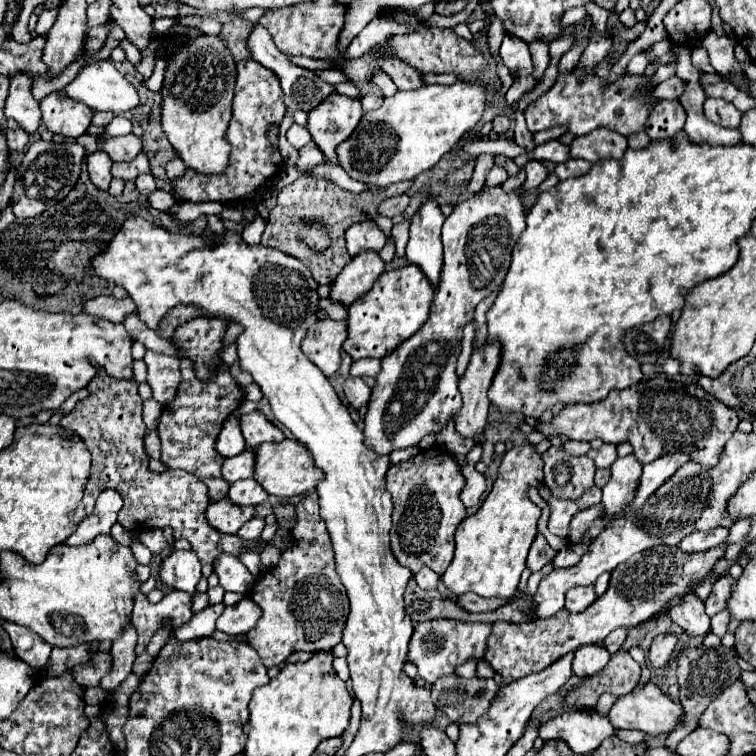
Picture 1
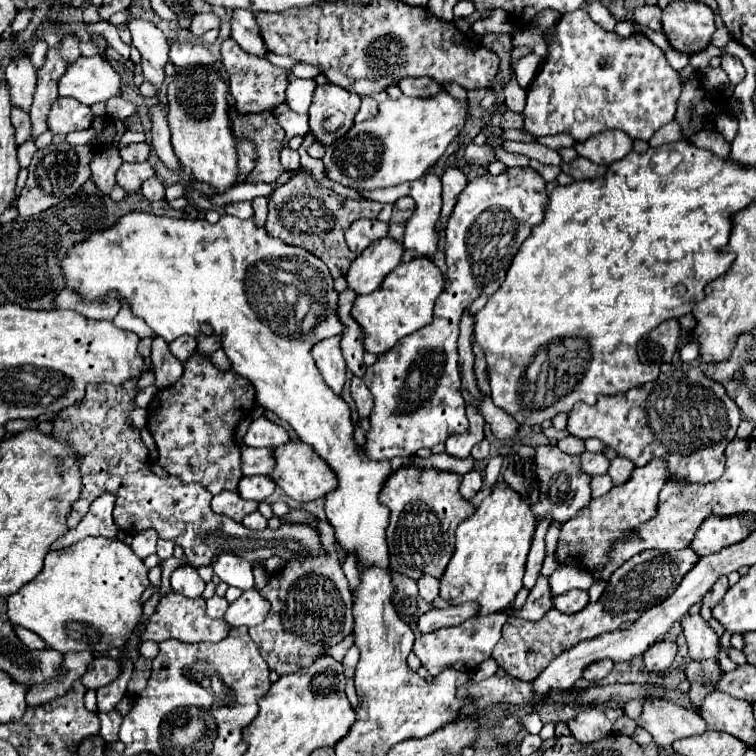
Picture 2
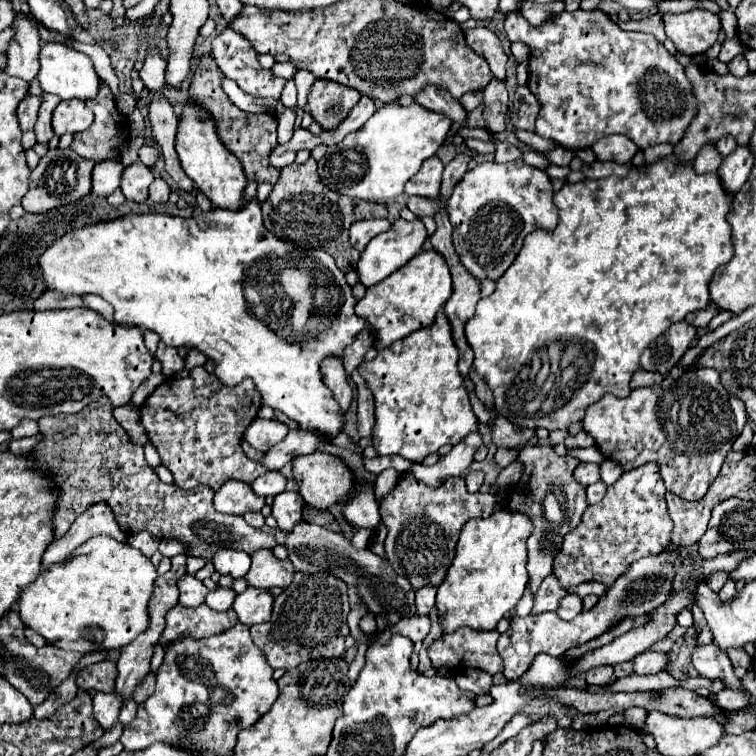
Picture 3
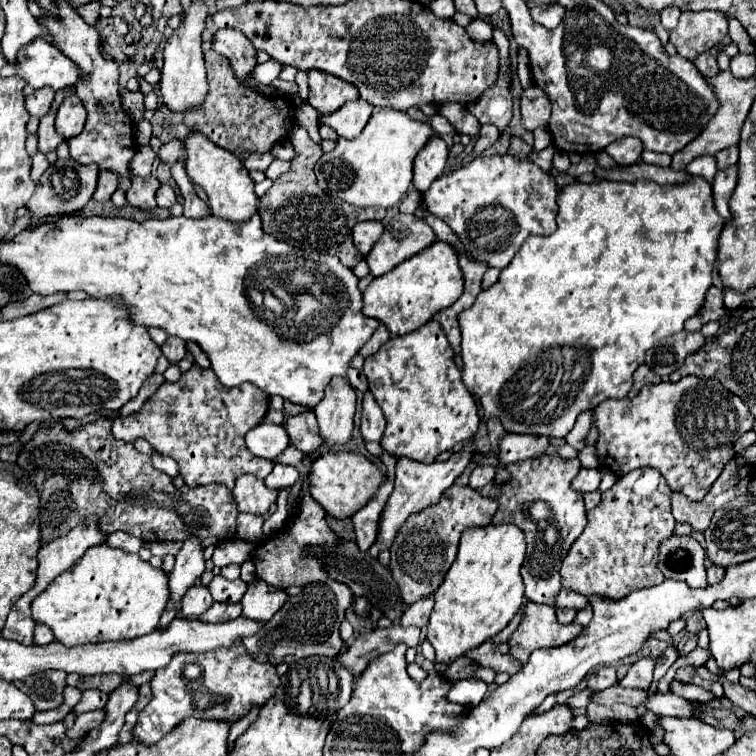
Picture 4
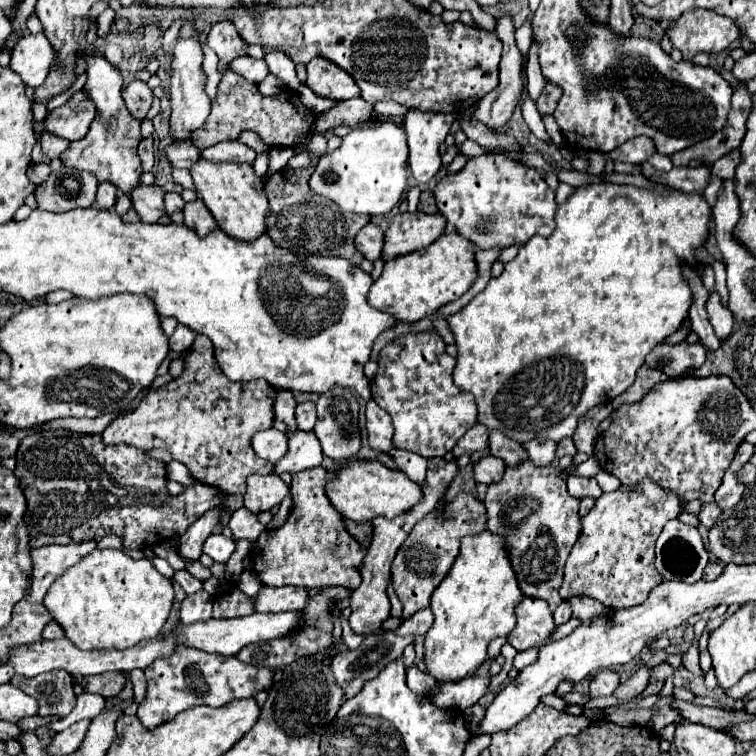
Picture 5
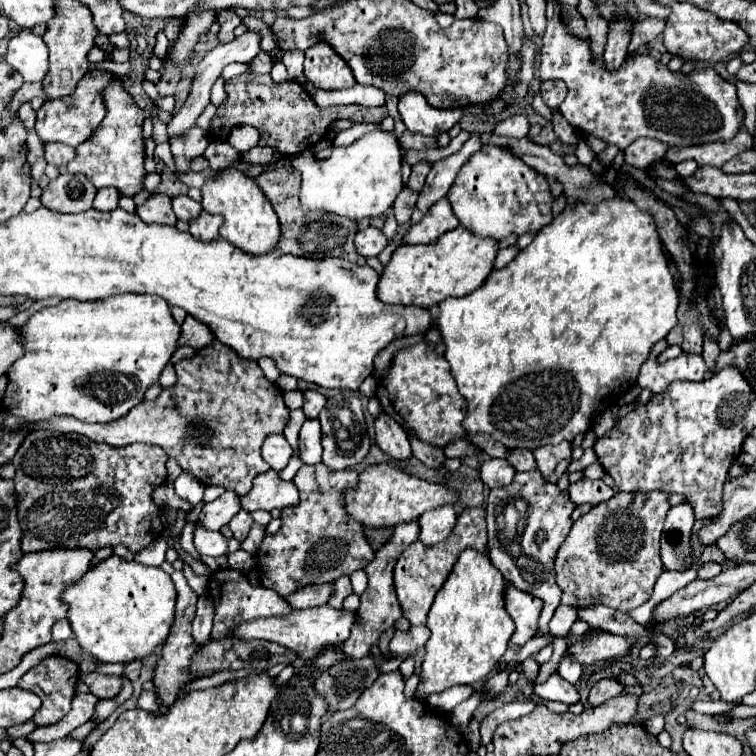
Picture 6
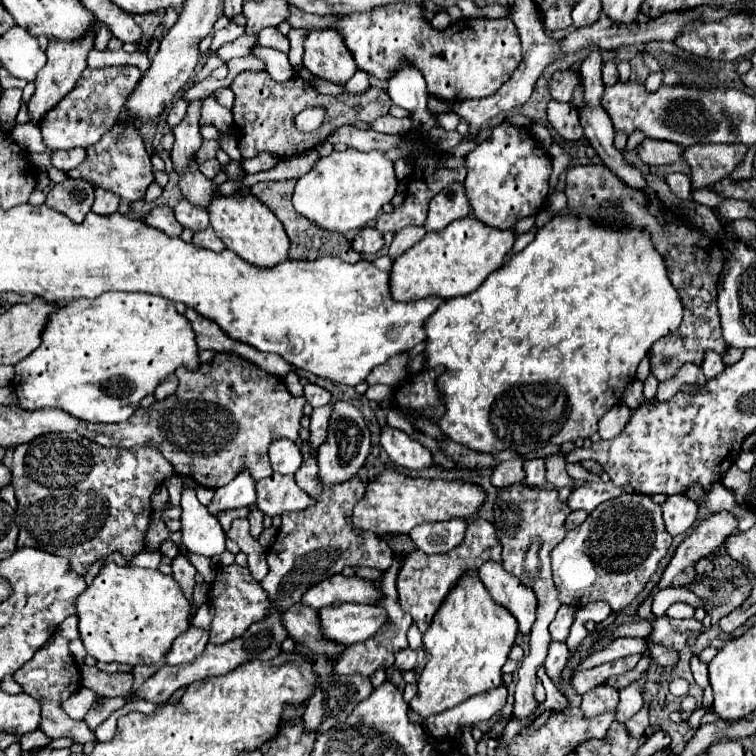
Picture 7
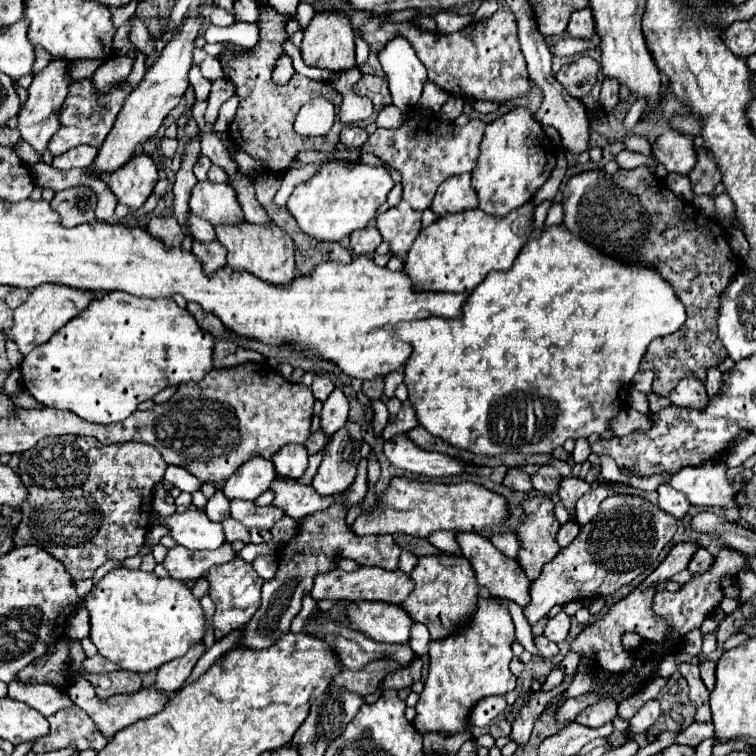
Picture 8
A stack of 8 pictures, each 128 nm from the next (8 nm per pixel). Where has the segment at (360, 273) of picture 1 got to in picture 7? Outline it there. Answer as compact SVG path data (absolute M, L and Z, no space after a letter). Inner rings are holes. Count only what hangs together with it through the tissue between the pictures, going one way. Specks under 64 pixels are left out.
M454 182L450 188L440 190L428 208L428 218L424 222L424 228L428 232L434 230L442 230L446 228L452 220L456 218L464 218L464 216L472 216L472 206L470 200L466 196L466 190L460 182Z

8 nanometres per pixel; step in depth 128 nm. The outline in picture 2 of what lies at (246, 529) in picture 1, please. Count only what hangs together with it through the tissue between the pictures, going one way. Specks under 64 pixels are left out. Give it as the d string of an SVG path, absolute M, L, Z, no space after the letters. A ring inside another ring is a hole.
M252 512L252 514L248 514L244 520L242 520L242 524L246 526L246 528L252 528L252 530L264 530L266 528L266 518L260 514L260 512Z

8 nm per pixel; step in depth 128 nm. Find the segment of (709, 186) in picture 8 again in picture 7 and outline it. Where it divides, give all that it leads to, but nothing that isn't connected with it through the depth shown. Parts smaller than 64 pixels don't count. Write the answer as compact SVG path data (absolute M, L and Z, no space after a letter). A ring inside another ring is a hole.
M696 144L684 150L690 166L692 188L708 188L730 176L742 162L748 148L744 144Z

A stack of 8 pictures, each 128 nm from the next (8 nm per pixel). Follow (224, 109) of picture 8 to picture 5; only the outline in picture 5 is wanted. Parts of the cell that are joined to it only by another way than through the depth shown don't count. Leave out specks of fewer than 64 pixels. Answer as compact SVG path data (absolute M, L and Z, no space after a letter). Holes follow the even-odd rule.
M230 20L216 22L206 38L206 44L218 54L220 75L223 75L232 58L246 54L246 42L240 38L240 34L236 34L236 26Z

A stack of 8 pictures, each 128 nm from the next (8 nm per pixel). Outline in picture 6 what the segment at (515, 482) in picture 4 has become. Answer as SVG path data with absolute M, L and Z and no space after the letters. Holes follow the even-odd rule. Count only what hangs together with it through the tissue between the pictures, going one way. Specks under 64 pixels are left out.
M538 470L518 472L516 480L510 486L490 490L486 500L486 522L488 522L488 556L490 562L502 572L502 576L532 596L538 596L544 602L538 636L548 636L548 622L554 616L554 610L560 604L562 590L554 580L554 558L560 544L566 540L572 528L572 510L576 504L570 502L568 492L560 492L556 484L542 478ZM522 500L528 504L526 526L522 532Z

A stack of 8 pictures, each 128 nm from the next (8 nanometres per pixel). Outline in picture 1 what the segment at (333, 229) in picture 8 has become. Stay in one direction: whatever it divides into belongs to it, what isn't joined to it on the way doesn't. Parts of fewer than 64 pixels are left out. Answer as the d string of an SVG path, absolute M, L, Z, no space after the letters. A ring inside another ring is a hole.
M456 82L452 86L430 84L424 90L396 92L392 98L384 98L378 110L362 116L356 130L336 148L338 164L350 178L368 186L390 186L396 182L412 180L418 174L430 170L464 132L474 128L484 112L482 86L470 82Z

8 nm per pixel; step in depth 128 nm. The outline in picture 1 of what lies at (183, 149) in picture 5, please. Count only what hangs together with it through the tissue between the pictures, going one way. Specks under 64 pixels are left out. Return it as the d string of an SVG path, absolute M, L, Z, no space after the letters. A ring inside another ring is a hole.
M134 134L128 136L118 136L110 138L104 142L104 152L114 160L114 162L124 162L124 160L134 160L142 152L142 142Z

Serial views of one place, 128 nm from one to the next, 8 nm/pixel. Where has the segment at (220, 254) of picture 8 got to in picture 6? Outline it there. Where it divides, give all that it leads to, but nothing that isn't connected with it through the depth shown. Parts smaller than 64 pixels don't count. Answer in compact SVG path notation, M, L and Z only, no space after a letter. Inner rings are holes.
M202 212L200 218L196 218L196 222L190 222L190 234L196 240L202 242L212 242L218 238L218 228L220 228L222 218L220 216L212 216L208 212Z

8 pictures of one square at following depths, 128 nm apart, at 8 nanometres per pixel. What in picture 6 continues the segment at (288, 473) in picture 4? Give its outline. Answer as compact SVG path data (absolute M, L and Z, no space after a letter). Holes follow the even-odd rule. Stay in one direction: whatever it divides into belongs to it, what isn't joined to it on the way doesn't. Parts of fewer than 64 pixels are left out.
M308 418L300 430L300 456L304 464L318 464L322 456L320 446L320 420Z

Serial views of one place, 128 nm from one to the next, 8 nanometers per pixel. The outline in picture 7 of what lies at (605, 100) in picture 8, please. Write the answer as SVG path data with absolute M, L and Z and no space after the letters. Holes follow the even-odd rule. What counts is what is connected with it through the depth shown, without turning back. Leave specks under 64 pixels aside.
M606 62L602 66L602 82L604 86L614 86L618 82L618 72L616 72L616 62Z

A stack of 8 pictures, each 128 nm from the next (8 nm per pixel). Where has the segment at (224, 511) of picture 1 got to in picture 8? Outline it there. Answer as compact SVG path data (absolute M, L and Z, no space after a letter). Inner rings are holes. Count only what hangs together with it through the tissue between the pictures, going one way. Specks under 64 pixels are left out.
M274 480L272 486L274 490L274 506L280 506L286 516L290 518L304 518L314 512L322 512L334 504L334 496L322 496L312 486L304 484L294 484L294 480Z

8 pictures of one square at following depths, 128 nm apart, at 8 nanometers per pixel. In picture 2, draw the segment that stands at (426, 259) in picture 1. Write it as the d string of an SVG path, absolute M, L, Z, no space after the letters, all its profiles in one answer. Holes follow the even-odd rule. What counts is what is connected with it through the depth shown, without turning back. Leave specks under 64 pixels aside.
M284 172L282 178L274 184L274 186L264 186L264 184L248 184L248 182L242 182L242 184L236 184L234 190L230 190L226 196L212 196L212 202L218 204L218 206L224 206L228 202L238 202L238 200L254 200L256 196L270 196L280 184L284 184L294 172ZM428 172L424 174L424 178L418 178L418 180L412 180L412 182L406 182L406 184L400 184L392 190L376 190L376 192L362 192L366 198L370 198L372 201L377 201L382 204L390 203L394 204L399 196L410 196L414 198L416 204L415 211L408 220L408 223L404 232L404 246L408 250L414 250L418 256L428 256L432 258L434 252L436 252L436 244L438 244L438 236L436 236L436 222L438 222L438 216L440 216L440 206L442 206L442 182L440 182L440 176L434 174L434 172Z

